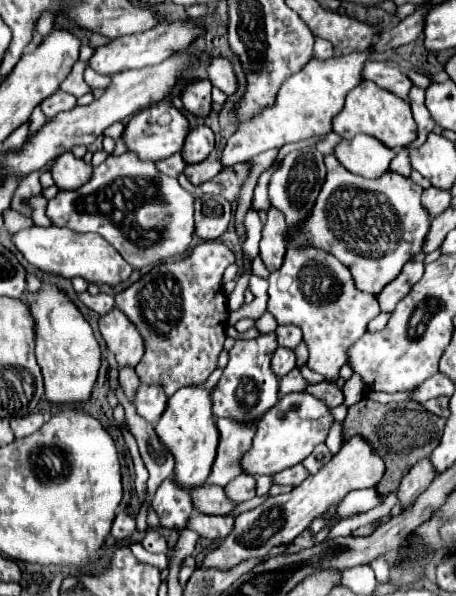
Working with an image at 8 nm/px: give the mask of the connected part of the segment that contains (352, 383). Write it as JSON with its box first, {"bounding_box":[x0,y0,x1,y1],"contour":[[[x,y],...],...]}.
{"bounding_box":[343,373,365,405],"contour":[[[353,373],[343,385],[343,393],[345,393],[345,405],[353,405],[361,397],[365,397],[365,383],[363,383],[361,375]]]}

